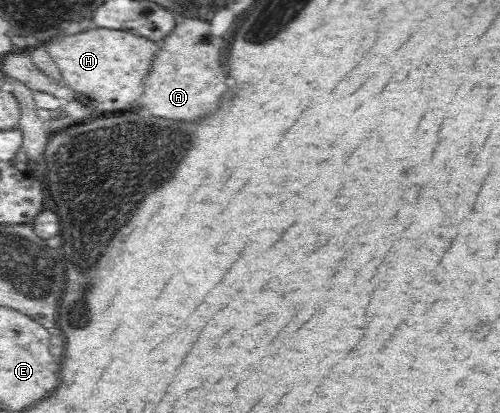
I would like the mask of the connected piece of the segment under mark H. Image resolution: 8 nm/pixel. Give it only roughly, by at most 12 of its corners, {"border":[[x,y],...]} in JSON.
{"border":[[96,28],[48,52],[96,108],[142,94],[160,46]]}

